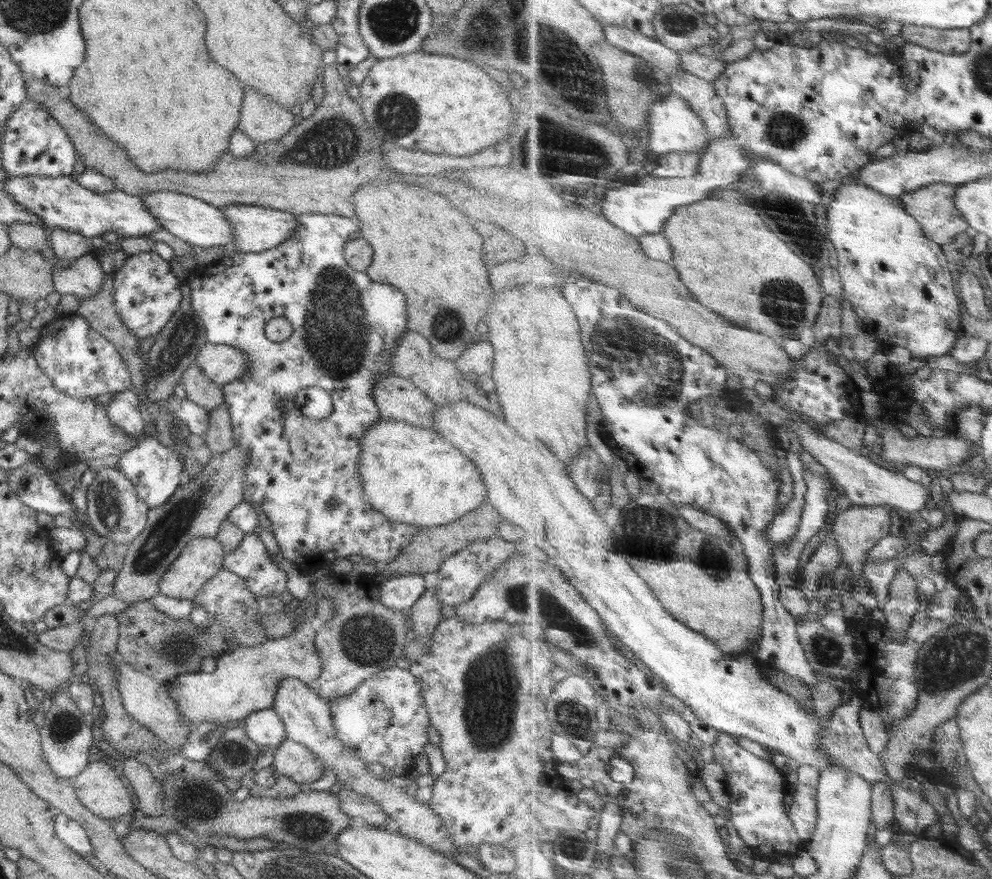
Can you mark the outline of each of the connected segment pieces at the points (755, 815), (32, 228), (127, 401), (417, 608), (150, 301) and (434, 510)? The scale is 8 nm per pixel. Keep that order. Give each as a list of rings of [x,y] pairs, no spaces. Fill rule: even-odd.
[[[721,732],[718,741],[714,744],[715,758],[724,768],[728,774],[727,784],[729,785],[730,792],[732,792],[732,801],[730,801],[730,810],[728,810],[727,817],[732,821],[740,837],[750,847],[760,849],[762,856],[782,857],[784,854],[788,856],[798,856],[798,853],[804,848],[807,848],[807,843],[803,838],[800,838],[796,826],[792,822],[789,813],[786,812],[786,798],[787,791],[787,775],[781,770],[781,767],[772,763],[772,761],[764,760],[760,756],[756,756],[754,752],[746,750],[744,746],[738,743],[736,736]]]
[[[18,221],[8,225],[7,230],[11,245],[22,251],[39,253],[51,244],[50,230],[38,225],[38,223]]]
[[[131,389],[114,394],[113,399],[106,404],[106,411],[112,424],[118,425],[129,435],[146,437],[148,418],[142,411],[137,394]]]
[[[430,588],[418,598],[408,612],[413,621],[413,633],[425,646],[430,643],[436,626],[443,620],[442,608],[443,603],[437,598],[436,588]]]
[[[140,252],[128,255],[122,268],[112,275],[114,307],[124,325],[130,327],[138,338],[157,336],[181,303],[182,282],[172,272],[170,263],[156,252]]]
[[[380,418],[376,425],[362,433],[358,474],[364,500],[374,510],[378,510],[390,520],[412,524],[417,528],[442,526],[462,518],[466,513],[479,507],[487,496],[482,474],[476,470],[474,462],[470,462],[467,456],[462,456],[461,450],[454,448],[436,430],[417,427],[403,420]]]

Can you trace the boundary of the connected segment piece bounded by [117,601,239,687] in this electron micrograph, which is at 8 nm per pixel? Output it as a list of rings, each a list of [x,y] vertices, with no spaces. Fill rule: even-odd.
[[[150,601],[131,603],[127,610],[117,615],[120,623],[120,638],[117,652],[134,671],[147,674],[168,687],[180,674],[201,672],[206,658],[218,659],[222,653],[239,647],[230,630],[225,630],[216,618],[209,618],[210,625],[201,630],[191,620],[172,620],[170,616],[158,612]]]

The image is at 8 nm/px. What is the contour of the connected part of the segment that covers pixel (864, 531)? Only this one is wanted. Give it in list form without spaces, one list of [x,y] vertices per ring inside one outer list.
[[[884,504],[878,506],[856,506],[850,505],[836,518],[833,525],[834,536],[837,538],[842,554],[844,554],[844,563],[851,567],[854,574],[862,576],[865,569],[868,568],[866,560],[870,552],[878,546],[878,543],[887,536],[896,531],[898,523],[893,513],[893,509]]]

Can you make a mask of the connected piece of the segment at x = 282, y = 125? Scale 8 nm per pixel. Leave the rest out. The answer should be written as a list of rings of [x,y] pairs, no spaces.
[[[248,85],[242,87],[244,98],[239,116],[239,131],[254,143],[274,143],[284,139],[291,128],[298,124],[299,118],[274,103],[270,96],[262,96]]]

